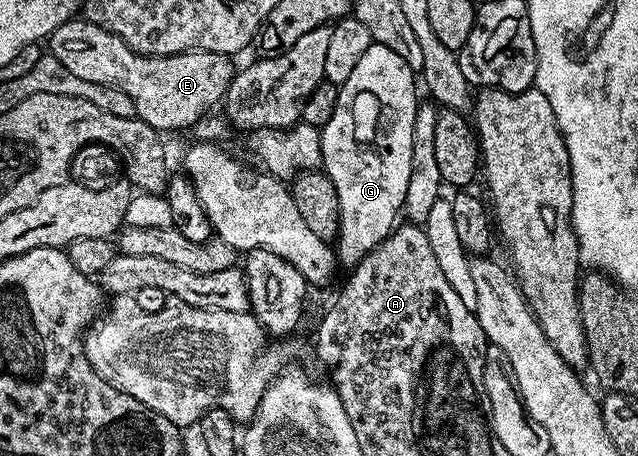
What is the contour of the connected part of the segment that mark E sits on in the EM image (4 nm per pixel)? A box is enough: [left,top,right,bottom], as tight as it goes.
[47,19,235,131]

